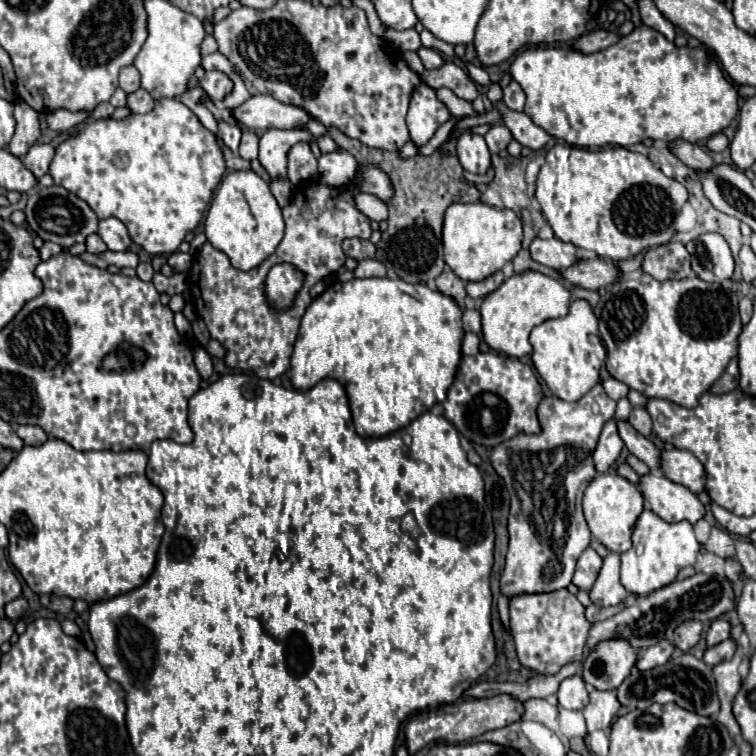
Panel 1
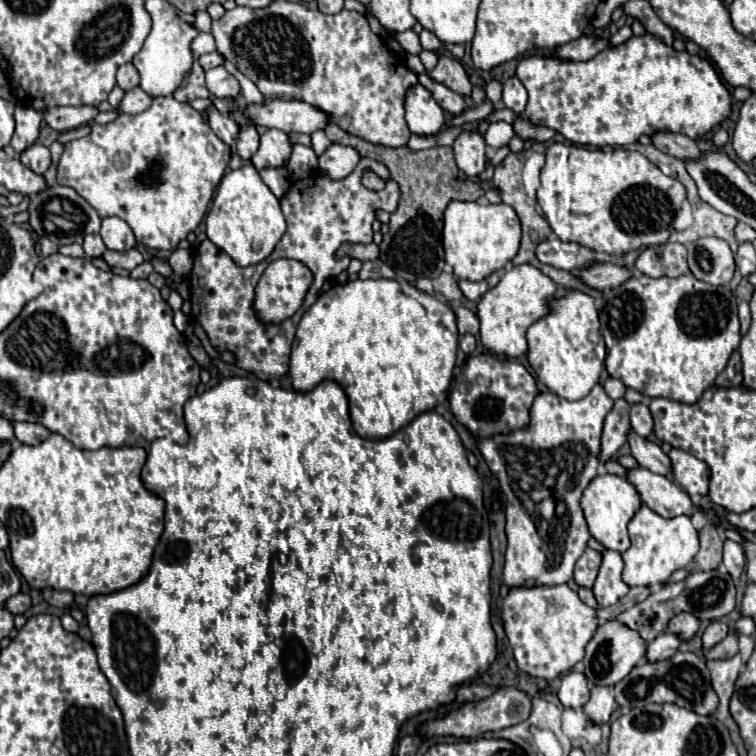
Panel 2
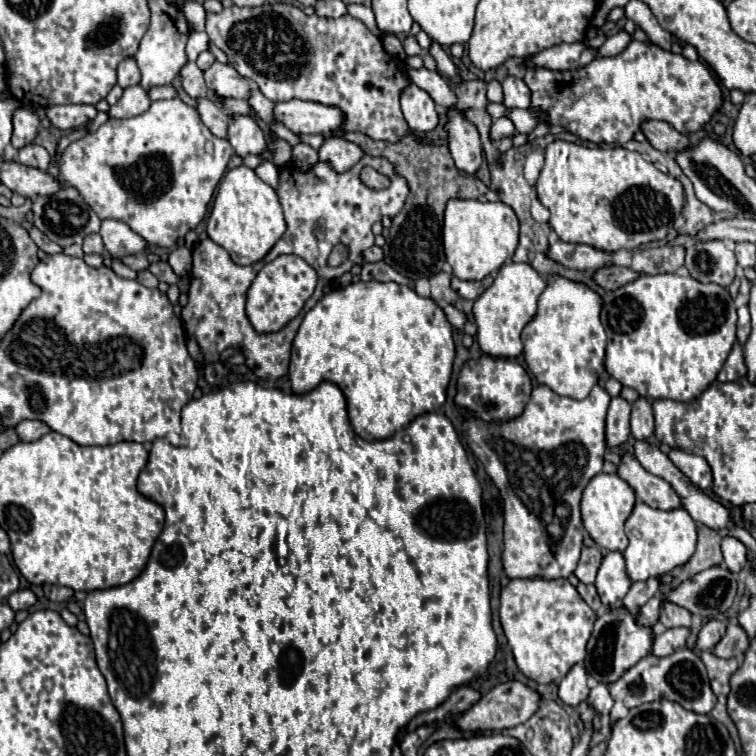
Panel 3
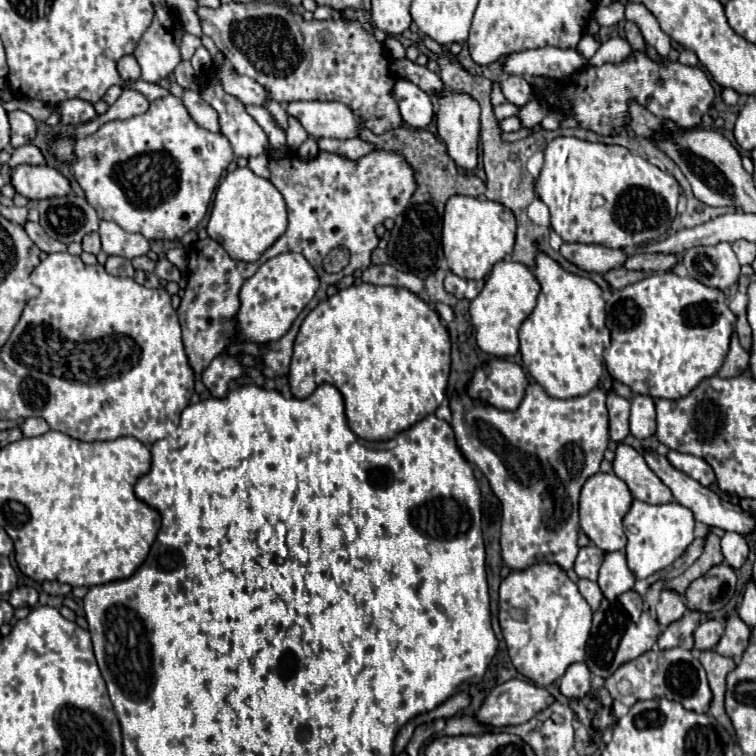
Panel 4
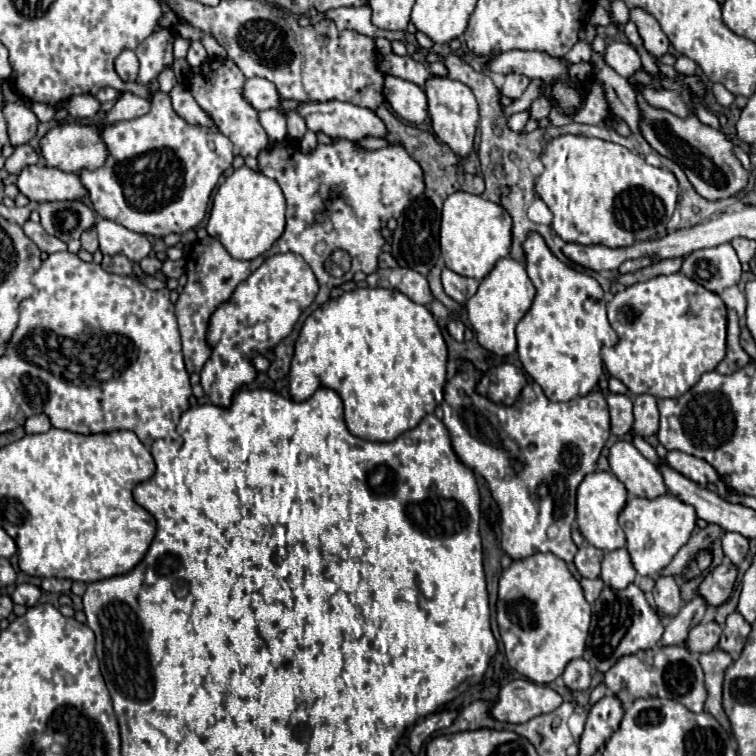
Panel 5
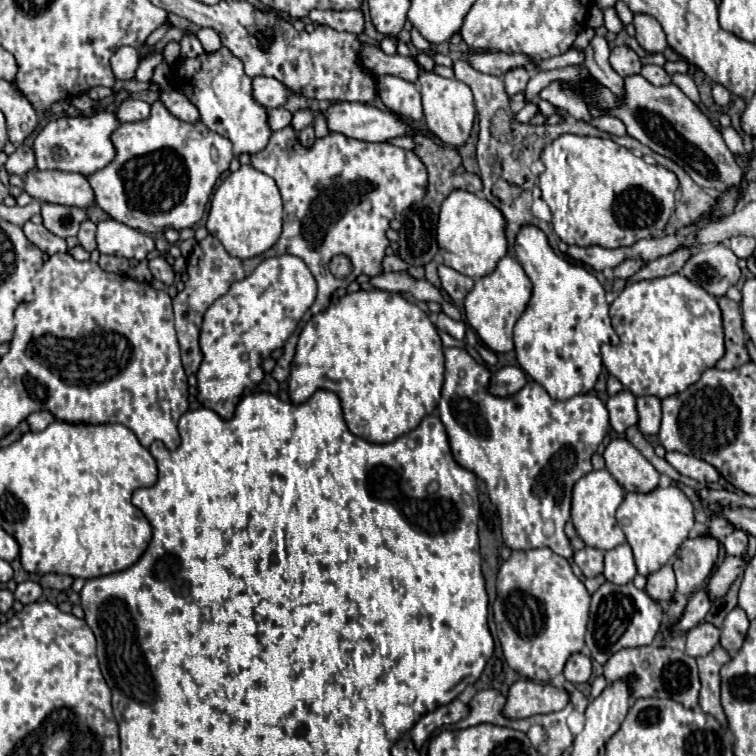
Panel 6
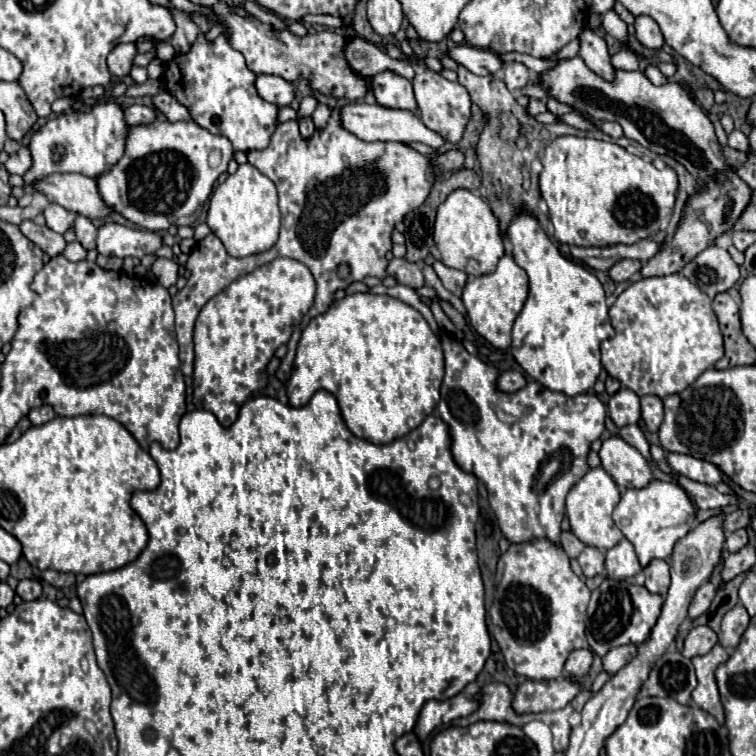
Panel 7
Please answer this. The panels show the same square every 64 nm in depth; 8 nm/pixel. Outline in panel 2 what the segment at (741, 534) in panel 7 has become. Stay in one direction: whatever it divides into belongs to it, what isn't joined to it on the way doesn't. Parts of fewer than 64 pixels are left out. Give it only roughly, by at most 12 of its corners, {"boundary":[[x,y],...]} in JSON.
{"boundary":[[724,542],[724,566],[736,580],[744,566],[744,546]]}

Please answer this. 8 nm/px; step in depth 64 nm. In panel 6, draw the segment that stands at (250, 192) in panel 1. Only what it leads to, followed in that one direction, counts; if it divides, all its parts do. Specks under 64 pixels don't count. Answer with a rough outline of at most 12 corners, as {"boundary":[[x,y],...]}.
{"boundary":[[240,166],[216,188],[206,228],[234,258],[282,232],[276,182]]}

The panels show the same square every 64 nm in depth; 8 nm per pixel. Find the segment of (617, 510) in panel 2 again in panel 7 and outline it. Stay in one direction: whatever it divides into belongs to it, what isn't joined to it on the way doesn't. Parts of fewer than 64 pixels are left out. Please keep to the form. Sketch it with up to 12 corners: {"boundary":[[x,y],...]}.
{"boundary":[[590,468],[566,498],[572,534],[610,550],[624,538],[612,520],[614,480]]}

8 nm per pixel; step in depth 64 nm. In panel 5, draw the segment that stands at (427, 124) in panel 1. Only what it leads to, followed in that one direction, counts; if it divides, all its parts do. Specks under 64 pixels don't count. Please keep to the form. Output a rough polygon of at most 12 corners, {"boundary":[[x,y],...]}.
{"boundary":[[386,76],[384,98],[402,120],[428,118],[424,90]]}

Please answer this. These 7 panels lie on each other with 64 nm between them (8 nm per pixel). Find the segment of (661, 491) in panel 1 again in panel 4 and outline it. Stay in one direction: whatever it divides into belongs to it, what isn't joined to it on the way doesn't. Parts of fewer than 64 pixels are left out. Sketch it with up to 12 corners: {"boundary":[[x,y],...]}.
{"boundary":[[620,442],[614,474],[636,500],[672,502],[670,488],[642,452]]}

